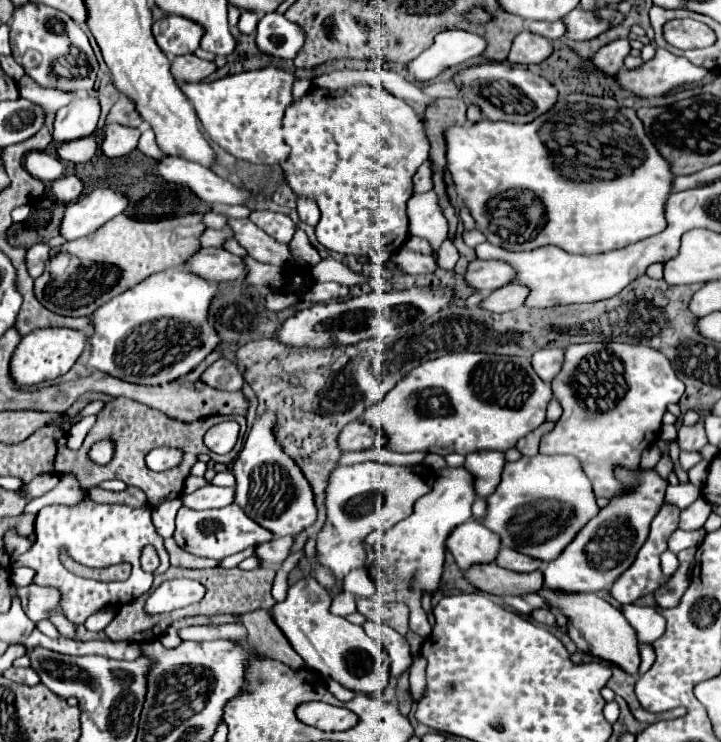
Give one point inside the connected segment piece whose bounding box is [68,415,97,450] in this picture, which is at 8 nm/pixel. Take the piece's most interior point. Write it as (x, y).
(76, 435)

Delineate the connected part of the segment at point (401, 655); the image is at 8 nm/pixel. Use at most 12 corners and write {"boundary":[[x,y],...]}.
{"boundary":[[364,616],[363,625],[390,656],[392,676],[412,664],[404,636]]}

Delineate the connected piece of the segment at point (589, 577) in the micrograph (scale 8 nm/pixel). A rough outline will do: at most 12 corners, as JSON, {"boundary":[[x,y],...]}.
{"boundary":[[614,468],[622,494],[544,570],[598,592],[632,566],[664,502],[656,470]]}

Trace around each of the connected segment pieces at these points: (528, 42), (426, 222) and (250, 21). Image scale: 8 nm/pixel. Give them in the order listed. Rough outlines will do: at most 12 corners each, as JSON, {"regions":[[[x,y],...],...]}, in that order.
{"regions":[[[524,30],[514,38],[508,64],[542,64],[554,46]],[[414,194],[406,214],[410,236],[438,252],[448,222],[436,194]],[[242,12],[238,30],[254,34],[258,14]]]}

